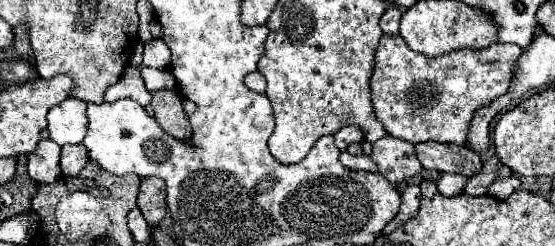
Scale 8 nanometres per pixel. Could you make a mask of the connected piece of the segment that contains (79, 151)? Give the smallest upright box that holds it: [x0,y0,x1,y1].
[60,144,88,176]

